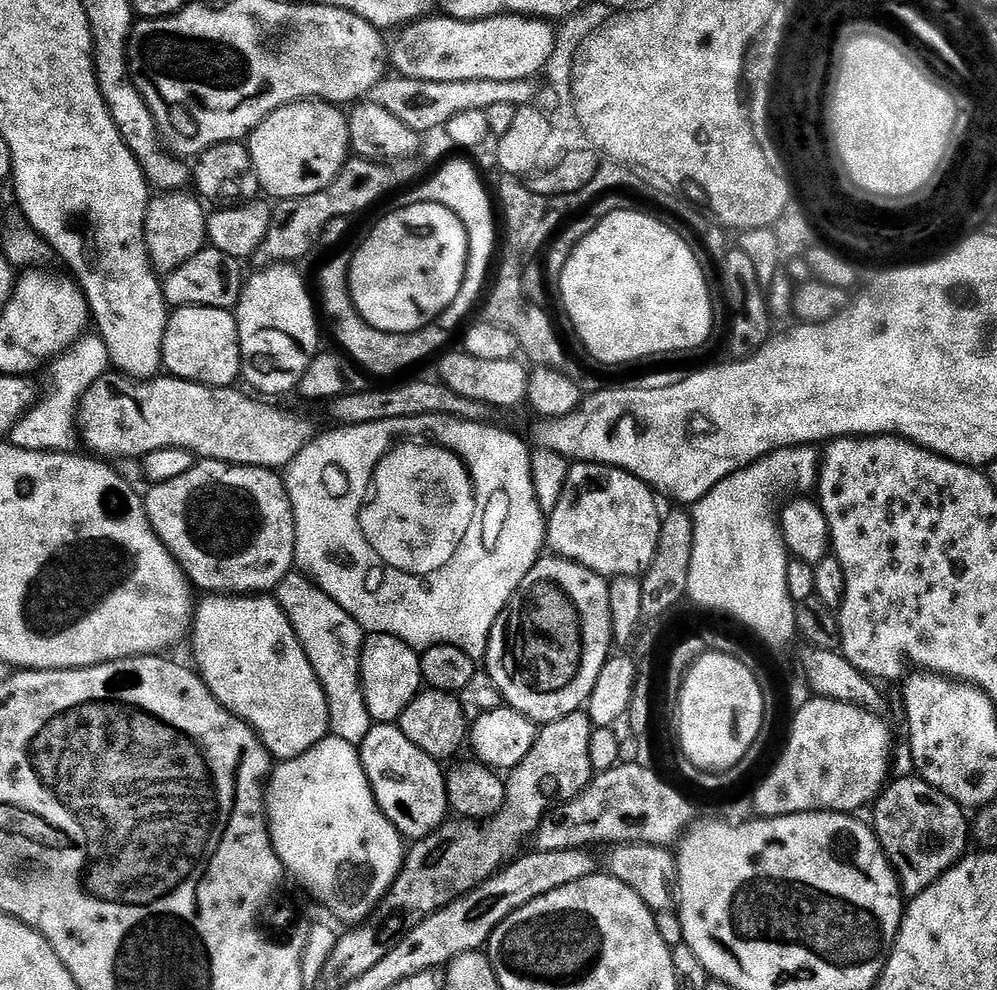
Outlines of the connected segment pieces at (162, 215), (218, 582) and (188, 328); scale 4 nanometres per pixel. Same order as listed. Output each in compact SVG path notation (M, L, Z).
M170 190L149 201L144 217L144 241L147 243L152 268L157 275L167 276L178 266L184 265L190 256L200 252L207 243L207 215L202 208L203 203L196 202L197 197L188 194L191 193L184 190Z
M201 459L184 474L153 484L148 490L146 507L152 529L184 569L189 581L199 591L201 588L201 593L226 596L268 594L293 571L296 564L294 514L284 481L273 469Z
M176 308L164 335L163 367L180 380L226 388L241 379L240 339L235 315L227 308Z

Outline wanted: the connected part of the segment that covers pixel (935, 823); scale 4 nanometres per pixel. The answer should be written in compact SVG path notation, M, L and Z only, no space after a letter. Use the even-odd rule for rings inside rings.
M911 775L904 776L901 780L893 779L874 801L875 834L880 839L880 845L884 847L884 853L888 855L888 861L892 863L892 869L896 872L896 879L900 881L903 895L908 898L925 892L938 877L965 855L964 847L967 846L968 840L970 844L970 820L969 817L968 820L964 817L965 809L955 804L946 794L942 794L937 788L920 779L919 775Z

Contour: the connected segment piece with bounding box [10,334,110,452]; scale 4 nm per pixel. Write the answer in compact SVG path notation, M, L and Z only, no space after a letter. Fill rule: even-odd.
M85 334L55 364L56 369L52 372L52 393L45 400L43 397L33 404L32 409L11 430L10 443L22 450L72 452L75 449L76 440L78 444L77 410L80 399L98 377L109 371L108 347L99 334Z

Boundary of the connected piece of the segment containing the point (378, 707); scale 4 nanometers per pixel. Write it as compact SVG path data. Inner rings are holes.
M373 632L365 639L360 655L360 681L373 721L391 724L399 719L409 702L422 690L420 652L402 642L402 638Z

